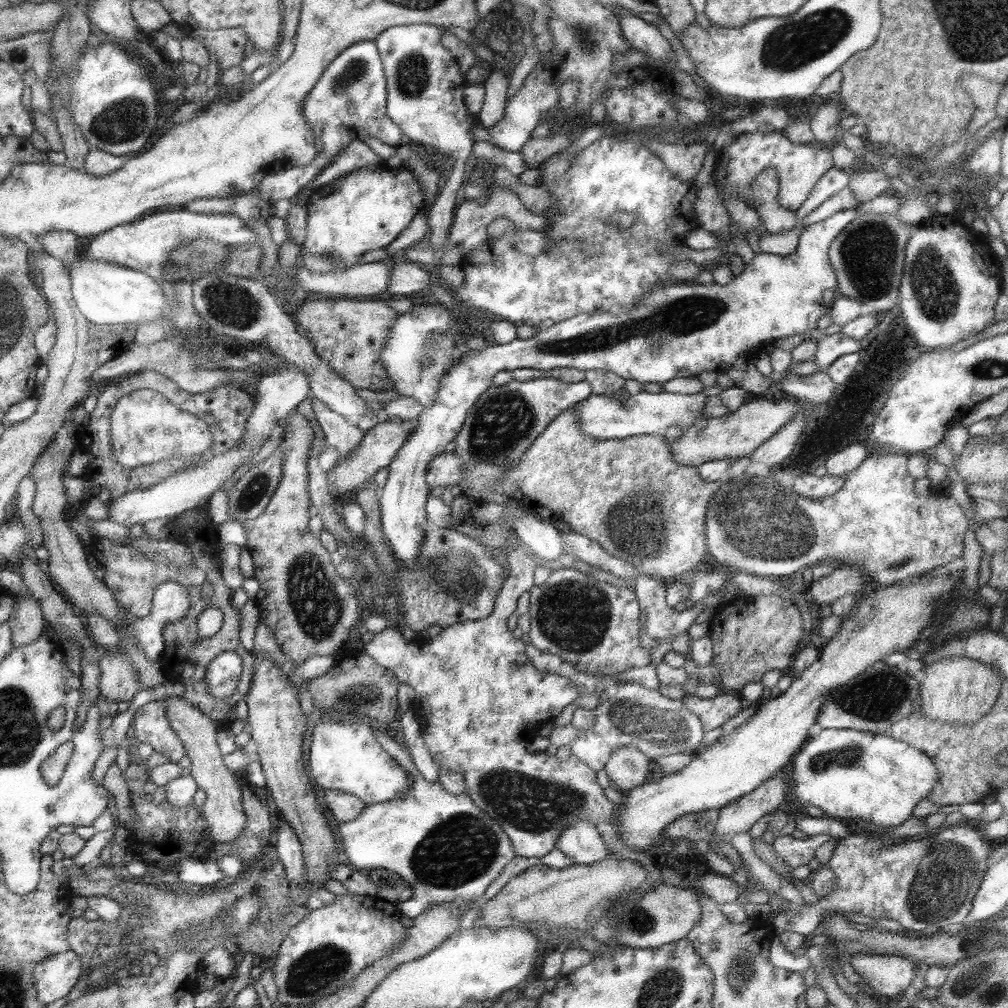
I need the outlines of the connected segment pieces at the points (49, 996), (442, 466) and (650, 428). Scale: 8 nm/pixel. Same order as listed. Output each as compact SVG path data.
M72 950L46 956L34 964L32 970L36 999L46 1005L64 998L71 987L80 982L82 972L83 966Z
M454 451L442 452L428 460L424 475L429 490L437 486L452 486L456 489L456 484L462 477L462 464Z
M662 390L659 394L639 392L630 395L589 395L585 400L576 402L572 408L580 429L596 439L621 440L630 436L662 435L669 426L689 428L702 418L702 406L706 403L703 393L678 394Z

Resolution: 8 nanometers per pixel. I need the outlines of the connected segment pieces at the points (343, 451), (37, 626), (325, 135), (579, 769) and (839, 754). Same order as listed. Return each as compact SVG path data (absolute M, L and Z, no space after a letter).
M310 393L306 396L311 401L311 410L323 432L325 447L335 448L336 460L341 460L357 448L358 442L364 435L356 425L351 425L343 416L331 412L321 400L313 398Z
M8 594L13 598L13 610L6 624L11 631L12 648L31 644L44 630L44 619L33 598Z
M359 41L342 50L323 69L307 92L301 111L311 136L320 142L315 159L305 166L296 166L265 174L255 186L262 200L268 203L296 196L352 141L374 138L385 146L397 147L404 142L402 132L385 114L385 76L382 62L373 41Z
M505 547L504 551L509 576L505 578L493 609L486 617L453 624L422 646L407 642L399 629L390 625L374 635L362 650L379 666L386 668L399 683L413 688L414 700L419 702L421 714L425 714L425 720L420 722L423 740L436 767L463 775L464 793L477 808L499 824L517 856L541 858L555 849L561 833L576 820L586 820L593 825L600 820L612 821L617 807L603 795L603 789L596 781L596 771L573 754L558 761L545 754L533 755L527 750L539 726L561 713L565 706L578 698L579 693L566 678L535 668L525 654L526 641L515 639L507 630L507 618L516 610L517 599L534 586L533 571L544 563L527 556L528 550L523 551L521 547Z
M825 728L809 736L794 756L789 777L791 790L804 807L815 806L824 812L823 816L838 820L848 817L861 818L879 826L883 831L905 822L915 804L930 794L938 779L937 769L927 755L883 733Z

